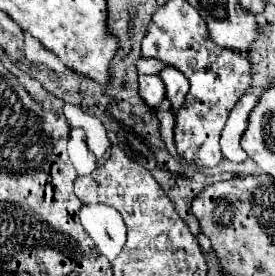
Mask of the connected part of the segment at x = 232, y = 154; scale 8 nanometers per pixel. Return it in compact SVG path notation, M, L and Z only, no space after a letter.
M248 93L244 97L240 97L240 101L234 105L234 109L230 111L230 117L228 117L228 123L222 131L222 137L220 137L220 147L222 147L222 155L234 163L242 163L246 161L246 153L244 149L240 147L240 137L246 129L246 123L248 123L248 115L252 111L252 107L258 103L258 95L254 93Z

